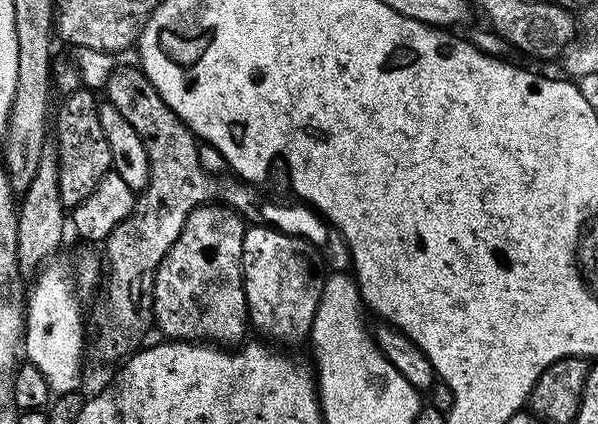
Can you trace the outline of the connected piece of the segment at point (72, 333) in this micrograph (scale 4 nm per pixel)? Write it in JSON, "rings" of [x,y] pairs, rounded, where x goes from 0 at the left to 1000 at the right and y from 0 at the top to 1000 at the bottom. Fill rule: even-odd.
{"rings":[[[80,623],[59,649],[54,679],[50,675],[42,729],[42,781],[38,828],[45,851],[50,851],[70,887],[89,932],[125,927],[134,906],[134,873],[137,868],[137,825],[144,821],[144,788],[140,797],[140,774],[137,769],[137,745],[134,741],[134,712],[127,703],[127,672],[122,649],[107,627]]]}

